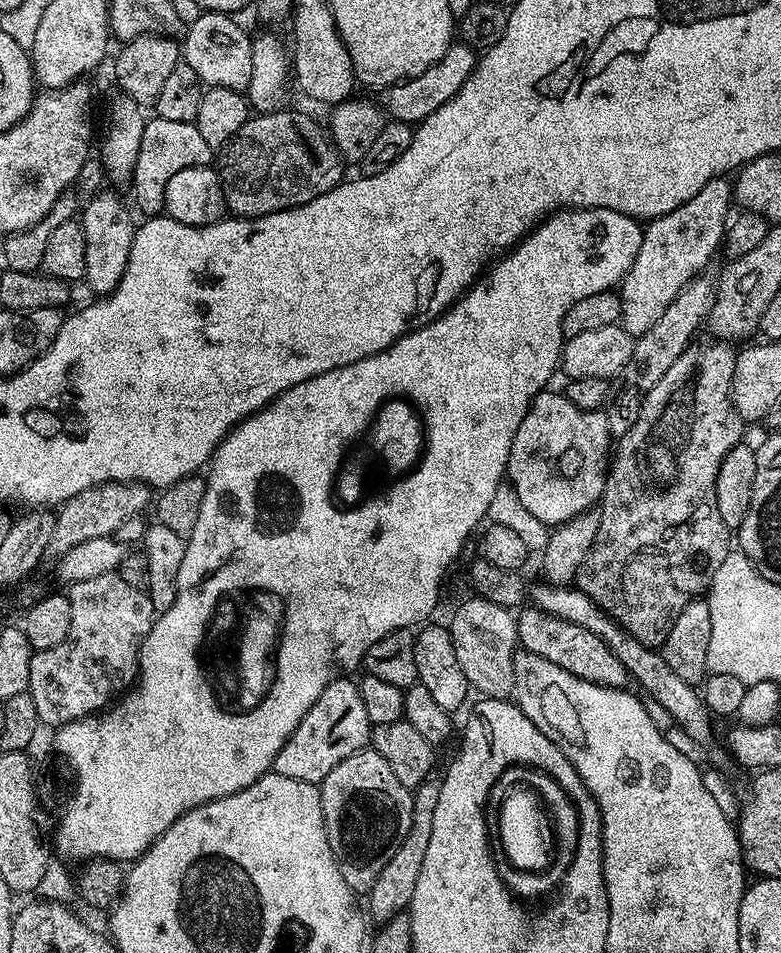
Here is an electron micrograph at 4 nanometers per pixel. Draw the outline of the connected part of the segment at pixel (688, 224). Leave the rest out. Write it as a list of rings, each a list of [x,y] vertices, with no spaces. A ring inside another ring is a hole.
[[[721,178],[706,182],[690,202],[678,206],[678,210],[670,210],[670,214],[657,216],[643,229],[644,237],[642,246],[638,250],[638,258],[630,266],[630,270],[624,275],[624,279],[618,288],[618,295],[622,302],[622,314],[620,315],[620,324],[633,338],[638,338],[646,334],[658,318],[666,311],[666,306],[678,298],[680,291],[691,282],[696,276],[705,271],[704,268],[712,260],[715,252],[721,251],[724,243],[724,229],[728,226],[730,211],[728,212],[728,203],[731,205],[734,200],[734,184],[731,179]]]

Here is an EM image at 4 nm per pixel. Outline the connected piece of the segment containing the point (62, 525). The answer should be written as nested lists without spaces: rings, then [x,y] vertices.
[[[115,482],[110,484],[99,484],[94,488],[87,488],[79,492],[74,498],[65,500],[63,504],[59,505],[56,512],[56,525],[54,526],[54,534],[48,543],[49,549],[53,553],[59,554],[70,550],[74,546],[78,546],[78,542],[90,542],[90,538],[102,538],[103,536],[115,537],[118,526],[122,526],[122,522],[126,522],[126,518],[131,516],[139,516],[145,510],[144,507],[149,507],[150,489],[147,484],[117,484]]]

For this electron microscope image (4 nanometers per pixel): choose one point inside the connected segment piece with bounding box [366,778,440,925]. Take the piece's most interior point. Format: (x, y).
(391, 893)

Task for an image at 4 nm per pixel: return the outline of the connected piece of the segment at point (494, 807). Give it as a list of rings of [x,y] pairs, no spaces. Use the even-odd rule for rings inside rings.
[[[517,766],[506,769],[488,795],[488,804],[492,827],[490,850],[500,850],[500,856],[494,862],[506,860],[508,868],[512,868],[514,872],[534,876],[548,874],[558,862],[558,856],[562,862],[560,832],[568,834],[566,838],[570,846],[576,846],[578,842],[580,822],[576,807],[561,793],[558,782],[535,768]]]

